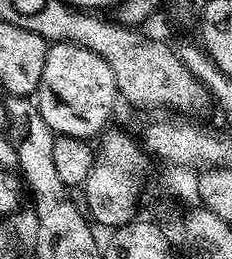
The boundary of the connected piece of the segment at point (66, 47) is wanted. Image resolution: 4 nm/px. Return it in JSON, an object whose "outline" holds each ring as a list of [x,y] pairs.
{"outline":[[[56,42],[48,45],[45,56],[45,72],[37,91],[37,105],[45,124],[56,135],[77,136],[88,140],[102,135],[108,129],[115,102],[120,101],[117,80],[113,80],[113,68],[97,52],[72,42]]]}

